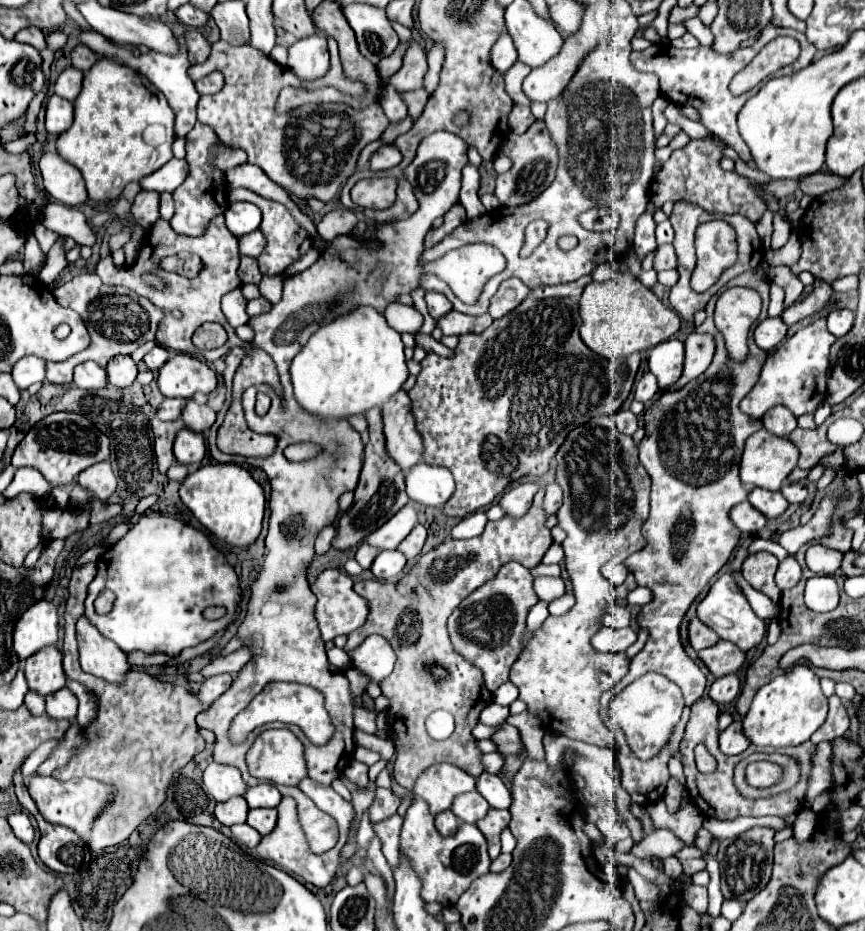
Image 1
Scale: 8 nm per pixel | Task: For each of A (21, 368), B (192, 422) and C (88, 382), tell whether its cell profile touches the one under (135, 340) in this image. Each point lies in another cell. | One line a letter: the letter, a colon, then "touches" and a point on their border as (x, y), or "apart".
A: touches (45, 370)
B: apart
C: touches (81, 363)

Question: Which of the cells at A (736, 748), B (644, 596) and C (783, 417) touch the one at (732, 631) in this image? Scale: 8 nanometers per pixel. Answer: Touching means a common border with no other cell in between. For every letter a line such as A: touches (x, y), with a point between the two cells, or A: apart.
A: apart
B: apart
C: apart

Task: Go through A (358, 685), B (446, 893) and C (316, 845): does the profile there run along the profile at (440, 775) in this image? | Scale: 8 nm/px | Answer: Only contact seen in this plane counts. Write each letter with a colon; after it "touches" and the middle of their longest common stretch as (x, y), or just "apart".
A: apart
B: touches (426, 804)
C: apart

